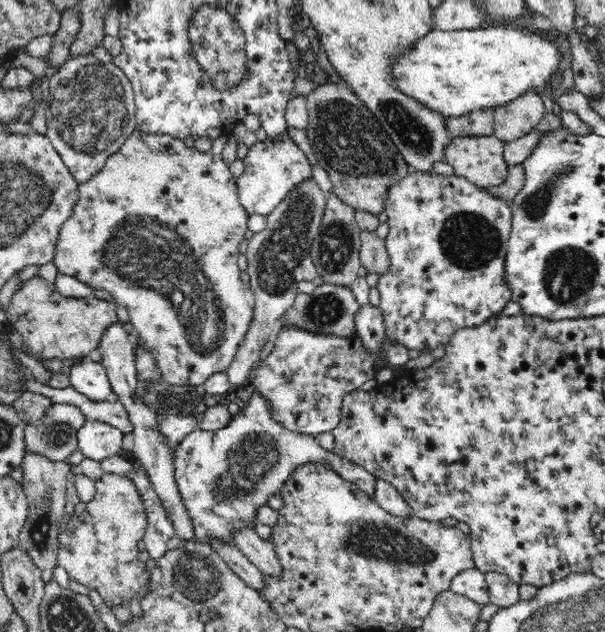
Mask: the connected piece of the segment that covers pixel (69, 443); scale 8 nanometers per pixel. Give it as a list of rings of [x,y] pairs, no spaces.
[[[52,404],[35,424],[25,426],[24,443],[26,453],[43,456],[50,462],[65,461],[78,450],[76,432],[83,426],[86,419],[81,409],[75,405]]]

